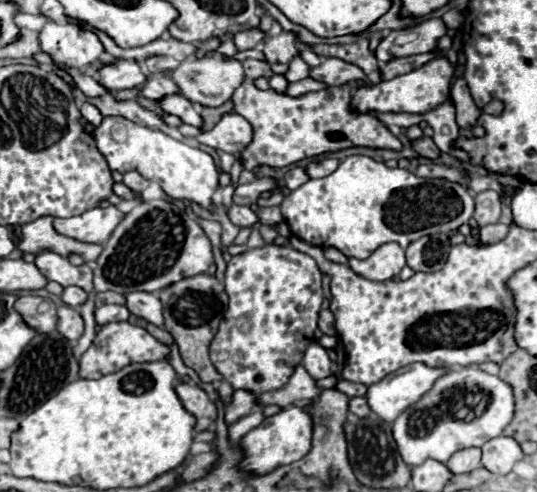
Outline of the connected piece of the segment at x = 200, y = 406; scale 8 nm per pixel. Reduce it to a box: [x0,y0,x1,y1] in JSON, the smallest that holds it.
[176,384,218,432]

